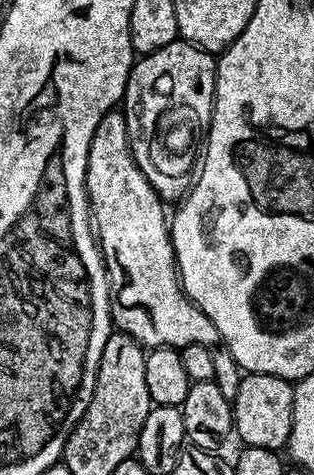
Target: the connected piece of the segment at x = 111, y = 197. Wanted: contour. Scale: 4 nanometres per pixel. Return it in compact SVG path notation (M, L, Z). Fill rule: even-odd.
M123 111L108 112L94 129L94 138L90 138L90 154L86 158L86 190L96 243L100 246L100 256L104 259L104 268L108 272L108 286L112 289L113 325L119 331L130 334L148 350L171 344L177 349L184 348L188 344L211 348L216 371L215 381L228 397L235 398L242 379L242 369L230 354L230 350L221 346L218 326L214 326L214 322L206 318L204 311L189 296L184 295L184 289L180 286L180 274L176 270L176 255L172 249L170 220L166 212L164 216L166 204L156 193L154 186L150 186L138 162L134 162L128 137L128 123Z

